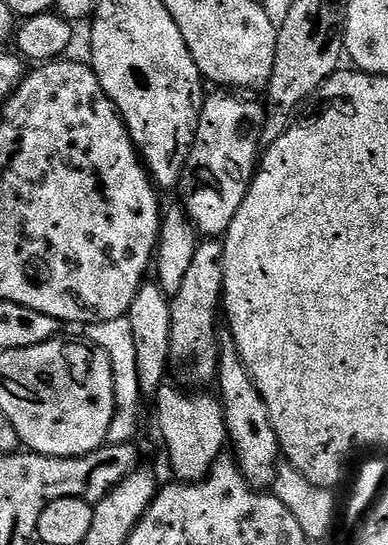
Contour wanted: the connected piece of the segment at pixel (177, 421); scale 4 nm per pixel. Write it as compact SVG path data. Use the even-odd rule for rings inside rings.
M165 384L154 395L156 422L168 449L168 462L175 477L182 482L200 482L210 468L225 453L228 429L224 423L224 408L208 392L189 392L176 384Z

